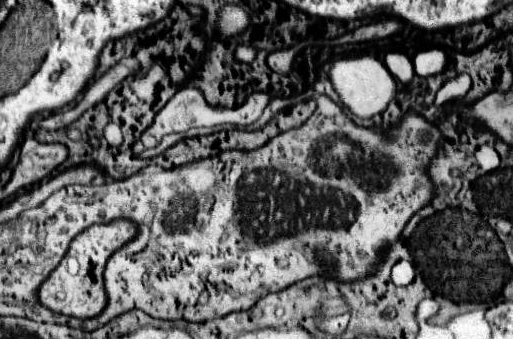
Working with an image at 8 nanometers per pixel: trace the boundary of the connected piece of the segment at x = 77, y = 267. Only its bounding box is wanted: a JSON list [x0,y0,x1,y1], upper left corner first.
[38,220,136,318]

